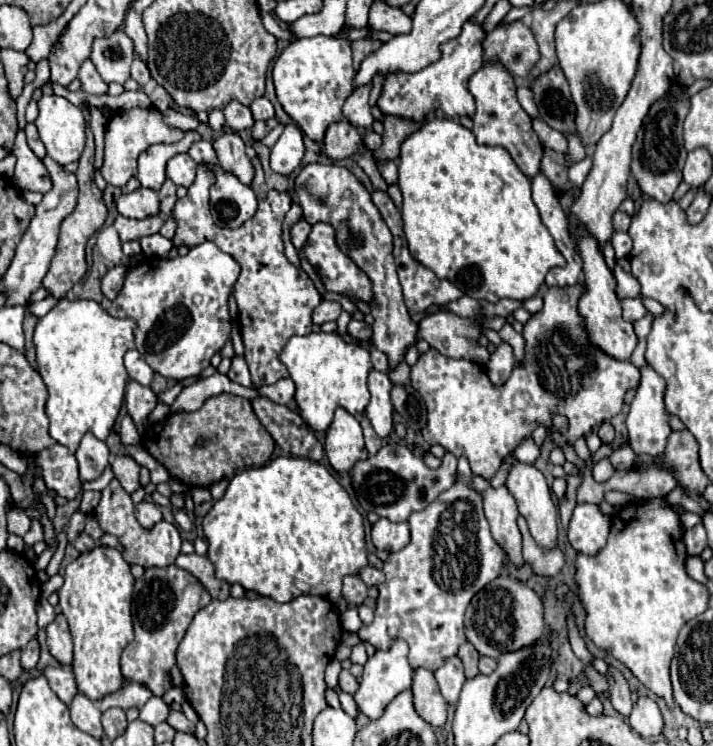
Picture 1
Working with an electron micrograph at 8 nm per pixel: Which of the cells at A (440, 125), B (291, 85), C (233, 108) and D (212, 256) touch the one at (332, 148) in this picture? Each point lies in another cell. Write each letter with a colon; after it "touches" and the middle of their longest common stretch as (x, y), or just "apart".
A: apart
B: touches (328, 126)
C: apart
D: apart

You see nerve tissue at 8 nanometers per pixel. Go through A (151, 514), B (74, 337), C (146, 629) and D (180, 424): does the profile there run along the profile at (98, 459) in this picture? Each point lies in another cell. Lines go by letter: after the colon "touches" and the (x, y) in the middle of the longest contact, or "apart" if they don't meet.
A: apart
B: touches (84, 435)
C: apart
D: apart

